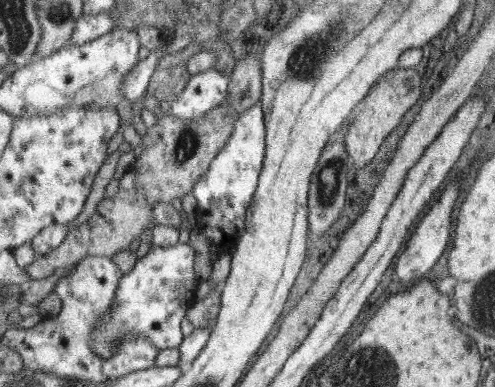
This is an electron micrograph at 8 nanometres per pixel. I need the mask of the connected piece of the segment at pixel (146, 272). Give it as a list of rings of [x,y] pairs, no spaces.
[[[191,240],[172,247],[160,247],[152,243],[147,254],[120,278],[112,314],[102,318],[92,330],[92,347],[101,359],[108,360],[116,356],[122,339],[128,333],[148,337],[160,350],[180,347],[186,338],[182,335],[182,321],[195,301],[195,289],[200,282],[194,264],[196,249],[192,247]]]

